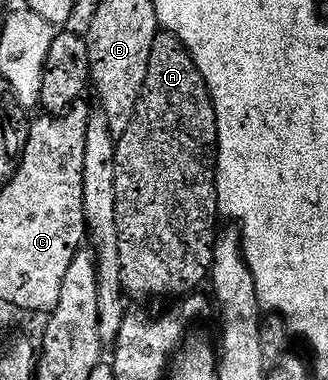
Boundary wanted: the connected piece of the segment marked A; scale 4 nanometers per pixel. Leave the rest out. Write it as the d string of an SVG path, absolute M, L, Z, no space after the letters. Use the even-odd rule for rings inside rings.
M161 33L154 37L154 49L150 49L150 69L146 73L146 85L142 89L142 97L138 101L138 109L134 113L134 121L126 133L116 139L116 224L118 225L118 253L122 269L122 285L125 296L136 299L172 299L187 297L209 282L214 261L214 249L218 238L216 219L220 206L216 200L216 150L218 145L218 125L212 98L208 92L202 73L198 73L198 65L190 57L190 53L178 41L178 37Z

